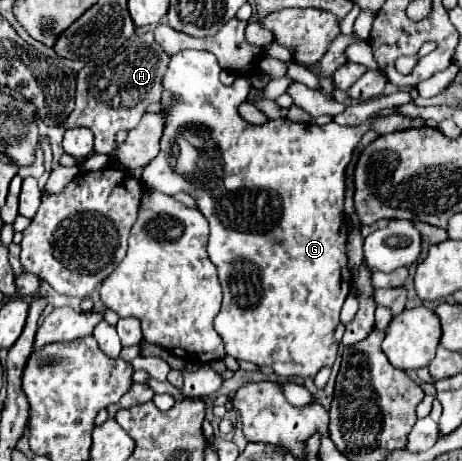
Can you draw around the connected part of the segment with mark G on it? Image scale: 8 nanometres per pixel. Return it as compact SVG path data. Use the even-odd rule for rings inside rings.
M186 49L170 59L162 87L172 93L172 103L160 109L164 115L160 153L142 167L142 181L164 195L180 191L192 195L202 215L210 221L208 253L218 267L224 289L222 309L214 319L214 327L224 341L226 355L260 367L270 365L274 373L284 379L314 377L320 367L332 365L336 359L338 345L334 341L334 329L340 323L340 309L352 283L352 275L346 267L346 165L372 123L380 117L396 115L398 107L382 109L356 127L342 127L334 121L328 125L294 123L290 119L250 125L238 113L239 105L247 99L252 87L249 77L237 75L230 87L224 87L218 79L218 71L222 69L216 57L206 51ZM180 137L200 149L198 161L188 167L178 165L180 145L176 139Z

